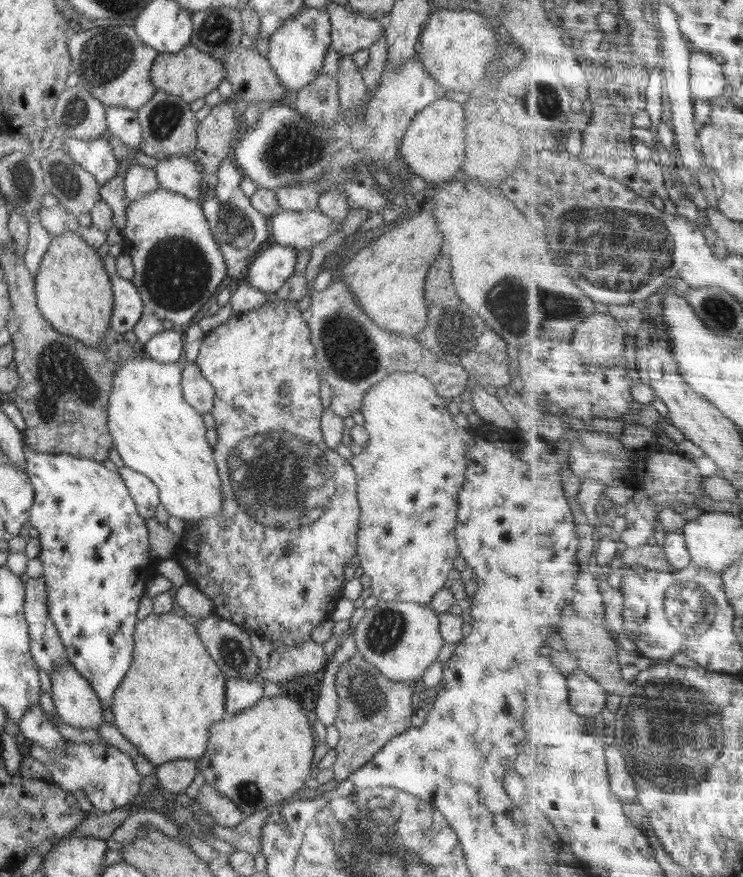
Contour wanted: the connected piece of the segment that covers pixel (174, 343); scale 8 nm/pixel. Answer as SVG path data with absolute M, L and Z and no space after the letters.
M168 325L165 330L152 336L140 351L160 364L172 364L182 356L183 335L172 330Z

